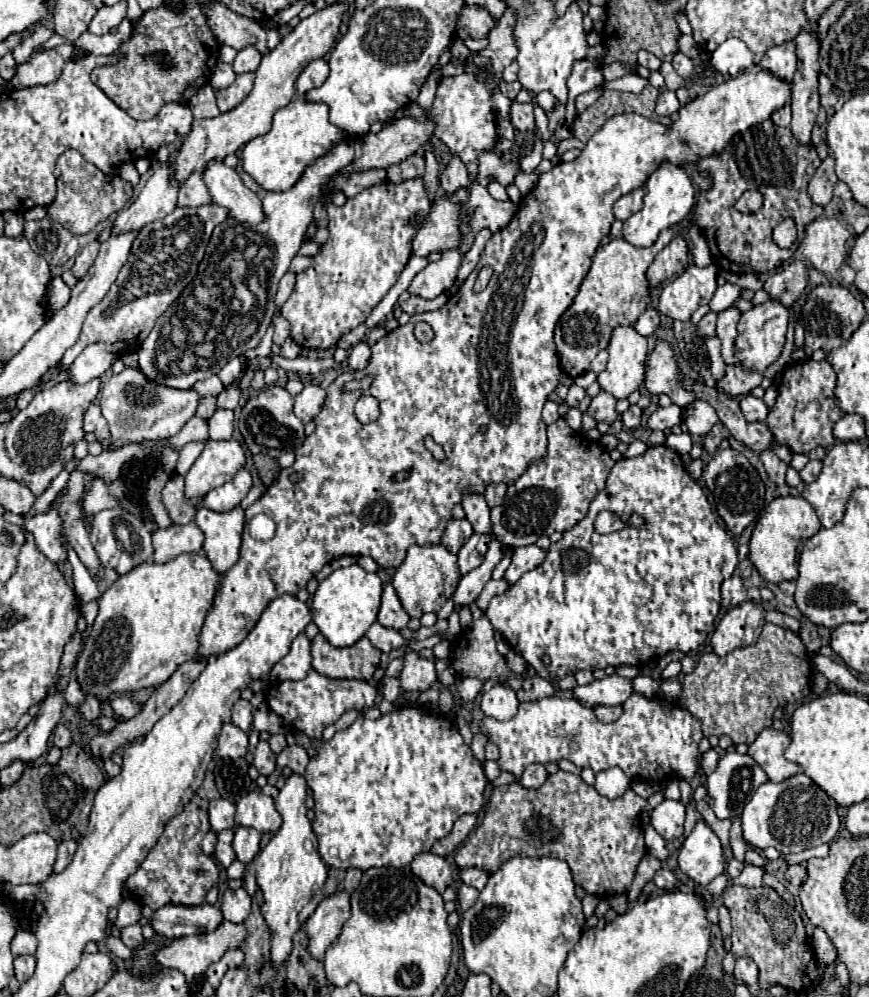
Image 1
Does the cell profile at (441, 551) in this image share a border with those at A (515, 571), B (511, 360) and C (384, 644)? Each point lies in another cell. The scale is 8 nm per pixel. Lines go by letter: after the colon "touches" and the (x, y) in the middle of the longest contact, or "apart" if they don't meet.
A: apart
B: touches (418, 544)
C: apart

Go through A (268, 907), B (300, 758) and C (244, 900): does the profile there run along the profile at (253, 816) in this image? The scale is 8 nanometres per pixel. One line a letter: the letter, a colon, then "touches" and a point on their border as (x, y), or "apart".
A: touches (279, 815)
B: apart
C: apart

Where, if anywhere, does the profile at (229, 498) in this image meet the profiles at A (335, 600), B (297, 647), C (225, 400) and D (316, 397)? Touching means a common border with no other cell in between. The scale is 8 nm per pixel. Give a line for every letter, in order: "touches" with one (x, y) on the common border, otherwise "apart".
A: apart
B: apart
C: apart
D: apart

